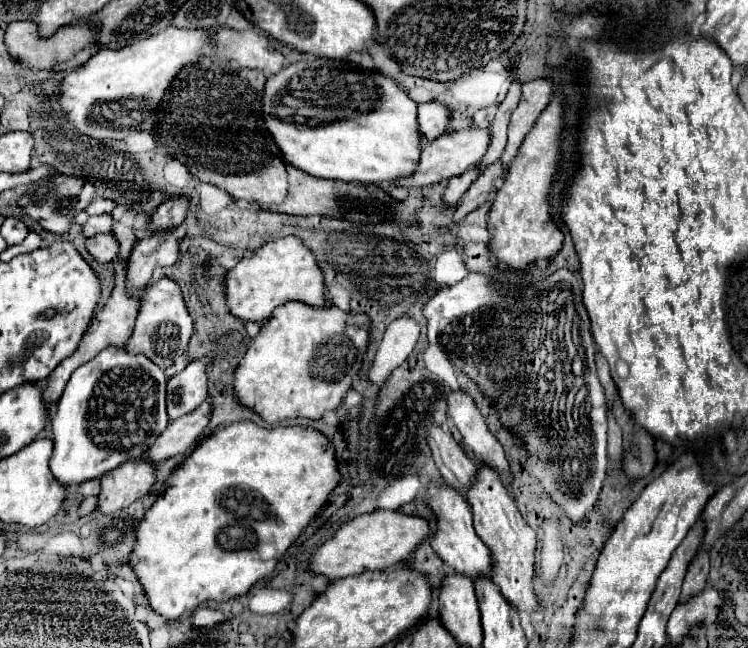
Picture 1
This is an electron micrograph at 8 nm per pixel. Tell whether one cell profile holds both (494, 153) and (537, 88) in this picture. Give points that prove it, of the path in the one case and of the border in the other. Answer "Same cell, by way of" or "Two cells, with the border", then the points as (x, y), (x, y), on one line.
Two cells, with the border (500, 160), (507, 146), (511, 115), (521, 100), (524, 82)

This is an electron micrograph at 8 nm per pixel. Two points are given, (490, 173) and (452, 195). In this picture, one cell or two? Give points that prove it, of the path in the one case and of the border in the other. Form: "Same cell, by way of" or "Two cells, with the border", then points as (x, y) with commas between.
Two cells, with the border (457, 204), (462, 199), (462, 196), (471, 188), (473, 181), (477, 180), (477, 177), (480, 175), (481, 169)

